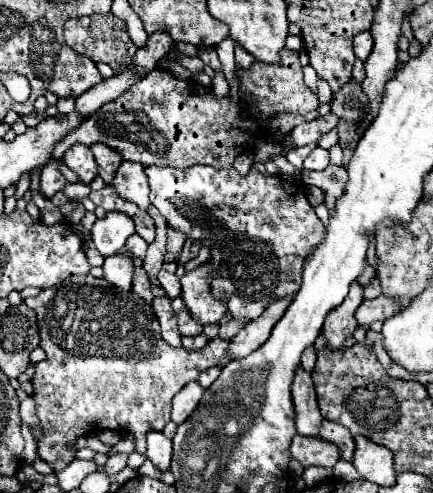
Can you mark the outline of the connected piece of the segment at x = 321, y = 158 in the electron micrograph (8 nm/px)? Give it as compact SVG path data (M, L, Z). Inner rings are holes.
M315 147L309 153L309 157L303 161L303 167L309 171L323 171L327 165L329 165L329 153L327 149L321 149L321 147Z

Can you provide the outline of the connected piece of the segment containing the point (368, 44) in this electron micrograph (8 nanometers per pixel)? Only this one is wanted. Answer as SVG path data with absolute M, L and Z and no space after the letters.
M363 31L363 33L359 33L359 35L353 39L353 51L355 51L357 59L365 61L365 59L369 57L371 49L373 49L373 39L371 39L371 33L369 33L369 31Z

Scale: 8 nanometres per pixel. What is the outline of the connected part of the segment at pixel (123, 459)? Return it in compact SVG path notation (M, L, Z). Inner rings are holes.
M115 453L115 455L111 455L109 461L105 463L105 471L107 471L109 475L113 475L113 473L121 471L125 465L127 465L127 455L125 455L125 453Z

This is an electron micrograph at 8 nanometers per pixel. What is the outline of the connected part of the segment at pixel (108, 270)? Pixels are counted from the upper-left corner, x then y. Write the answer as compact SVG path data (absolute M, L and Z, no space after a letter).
M111 255L103 263L105 279L119 287L119 289L131 289L131 279L133 279L133 261L131 257L121 257L121 255Z

